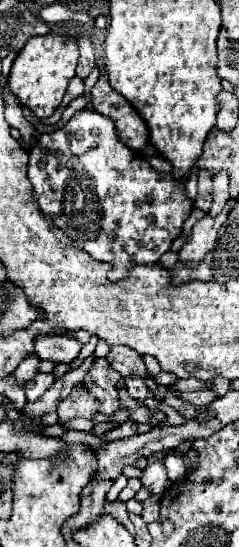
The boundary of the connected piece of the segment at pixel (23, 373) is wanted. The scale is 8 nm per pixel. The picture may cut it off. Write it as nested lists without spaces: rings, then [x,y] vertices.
[[[29,354],[27,358],[23,358],[23,362],[19,364],[19,368],[17,368],[17,384],[19,386],[25,386],[27,382],[31,382],[31,380],[35,380],[35,376],[39,374],[39,366],[41,366],[41,360],[39,360],[39,356],[37,354]]]

